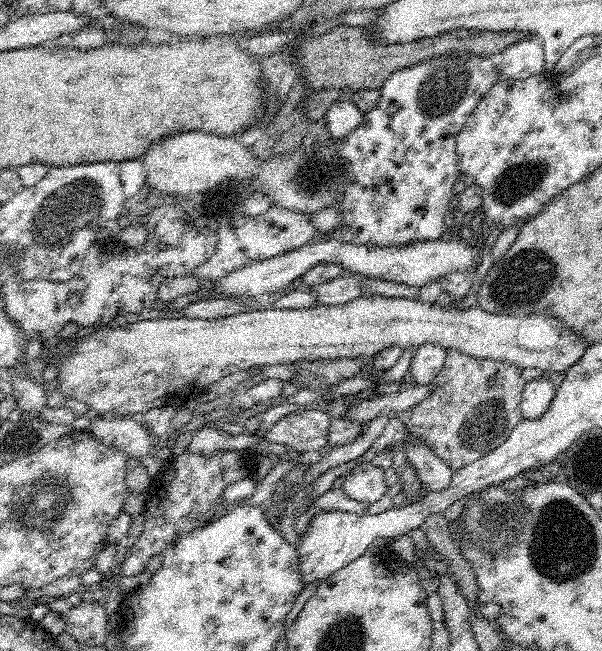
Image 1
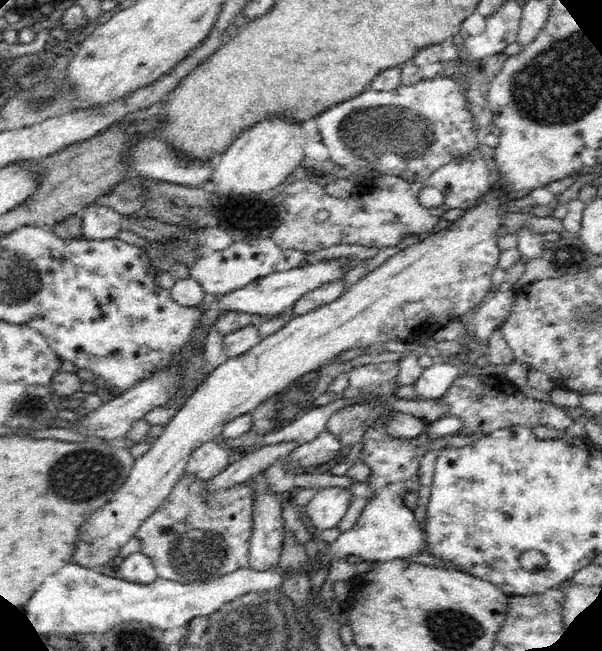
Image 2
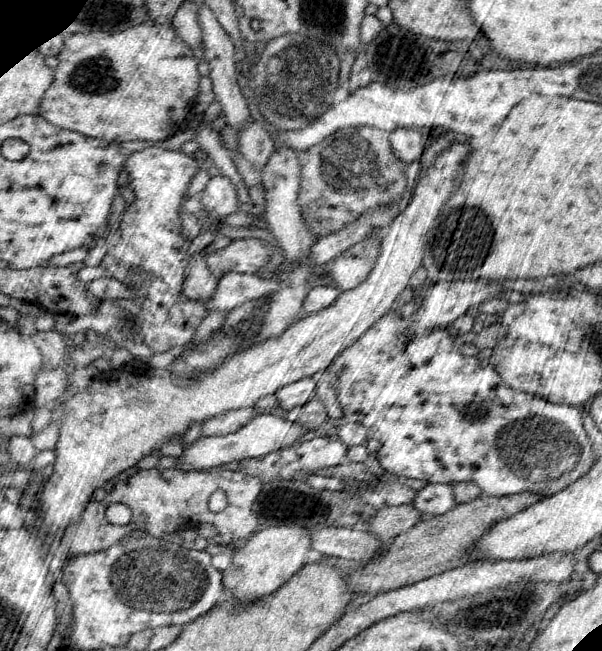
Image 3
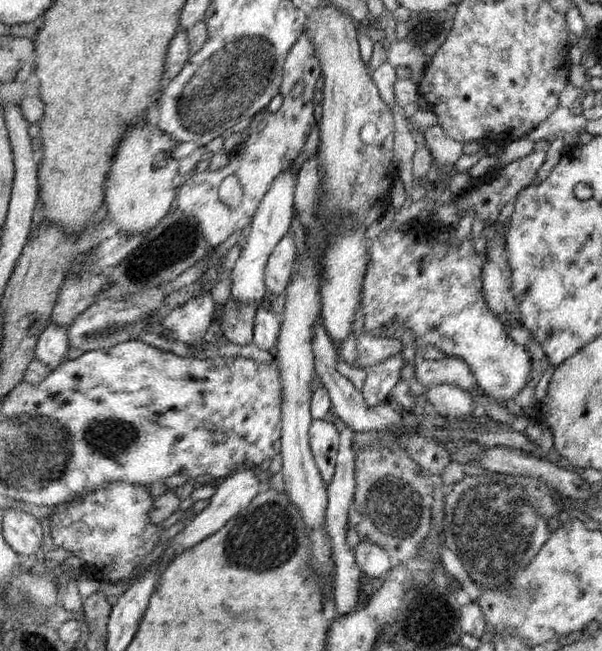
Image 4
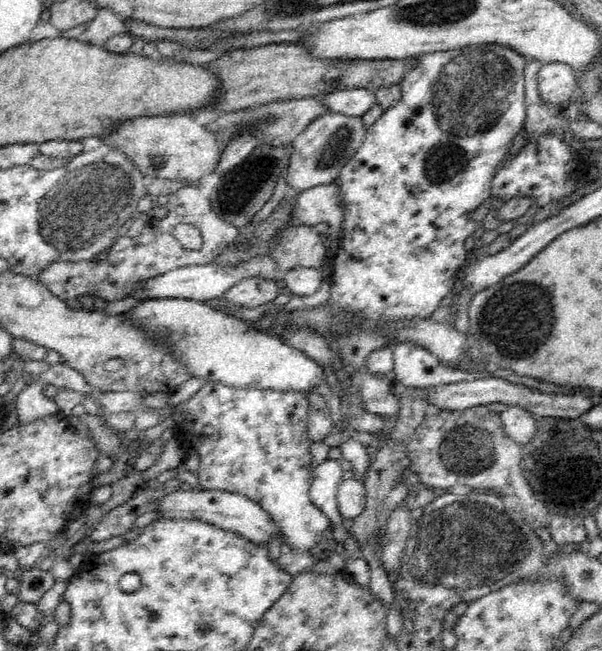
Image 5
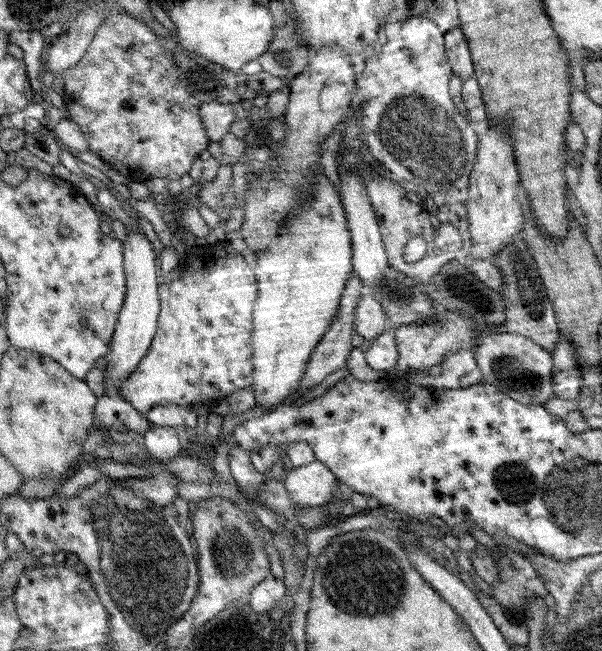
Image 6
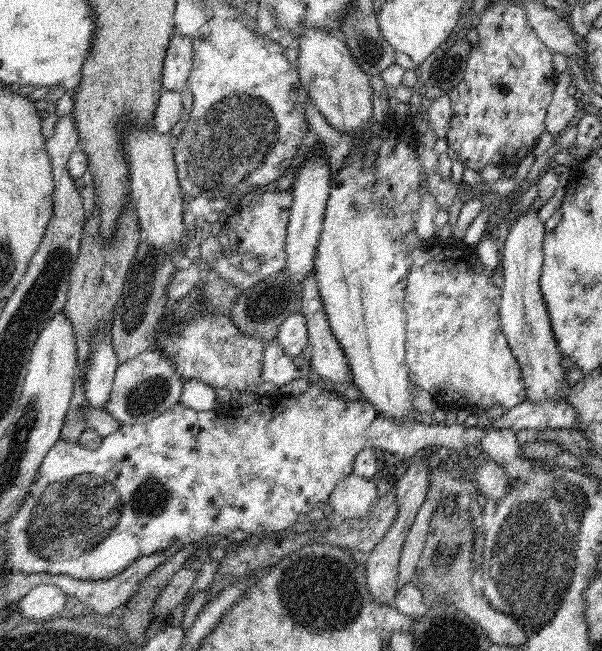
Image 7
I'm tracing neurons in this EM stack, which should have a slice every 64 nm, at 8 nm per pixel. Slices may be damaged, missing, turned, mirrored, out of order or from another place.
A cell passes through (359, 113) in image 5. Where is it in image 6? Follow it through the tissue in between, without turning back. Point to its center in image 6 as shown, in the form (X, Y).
(566, 377)

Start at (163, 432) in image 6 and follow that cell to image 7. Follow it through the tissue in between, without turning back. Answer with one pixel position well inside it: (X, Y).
(539, 554)

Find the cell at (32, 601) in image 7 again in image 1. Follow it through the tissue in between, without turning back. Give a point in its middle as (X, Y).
(522, 60)

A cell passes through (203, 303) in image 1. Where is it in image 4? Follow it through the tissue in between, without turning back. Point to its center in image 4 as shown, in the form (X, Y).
(281, 266)

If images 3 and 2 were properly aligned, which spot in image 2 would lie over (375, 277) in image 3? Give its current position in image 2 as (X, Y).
(185, 450)

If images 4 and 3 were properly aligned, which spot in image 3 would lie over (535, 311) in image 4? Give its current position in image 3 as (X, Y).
(100, 188)

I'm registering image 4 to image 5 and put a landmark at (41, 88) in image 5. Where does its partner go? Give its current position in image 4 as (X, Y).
(99, 34)

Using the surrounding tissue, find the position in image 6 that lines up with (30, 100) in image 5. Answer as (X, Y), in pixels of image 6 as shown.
(510, 55)

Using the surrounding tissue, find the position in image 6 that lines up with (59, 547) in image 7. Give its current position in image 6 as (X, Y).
(601, 528)

